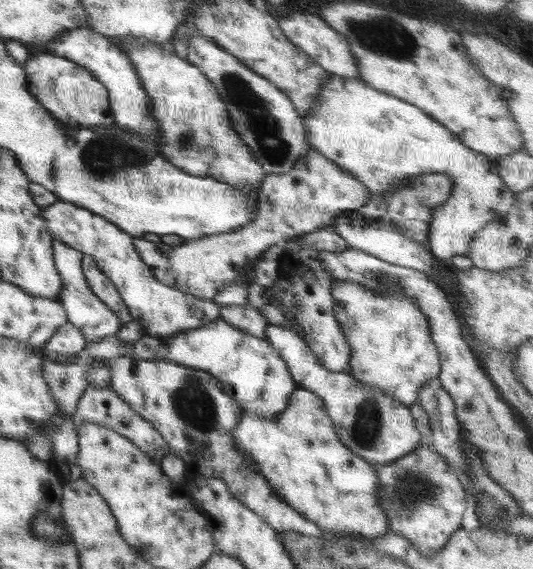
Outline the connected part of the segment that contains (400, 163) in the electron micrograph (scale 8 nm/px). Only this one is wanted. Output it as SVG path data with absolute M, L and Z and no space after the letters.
M332 74L322 86L316 104L310 108L310 114L304 116L307 124L308 143L316 150L340 166L342 170L352 174L374 197L382 193L396 191L404 187L410 177L422 173L448 174L454 180L454 186L447 202L438 204L432 212L428 230L428 245L431 253L440 260L447 261L453 256L467 254L470 243L478 230L494 221L502 214L507 214L516 202L516 193L512 192L500 179L495 170L495 160L488 155L478 153L464 145L450 129L436 121L410 102L376 90L359 79L346 78Z

